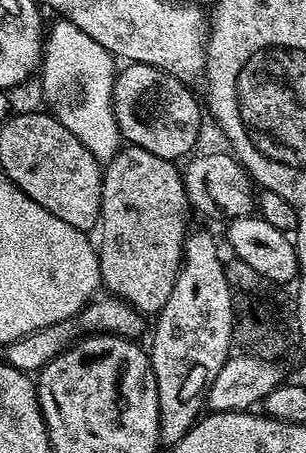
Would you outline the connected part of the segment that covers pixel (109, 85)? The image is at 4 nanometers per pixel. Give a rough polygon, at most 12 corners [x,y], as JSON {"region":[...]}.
{"region":[[60,18],[42,46],[51,113],[102,164],[120,151],[117,59]]}

